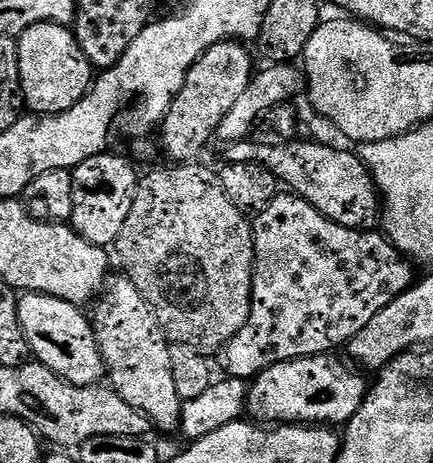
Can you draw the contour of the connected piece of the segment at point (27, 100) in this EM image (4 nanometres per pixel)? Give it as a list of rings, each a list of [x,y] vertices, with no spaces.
[[[44,21],[27,27],[17,37],[19,51],[19,79],[23,105],[30,114],[52,115],[62,113],[79,99],[83,99],[95,80],[93,64],[83,55],[72,28]]]

